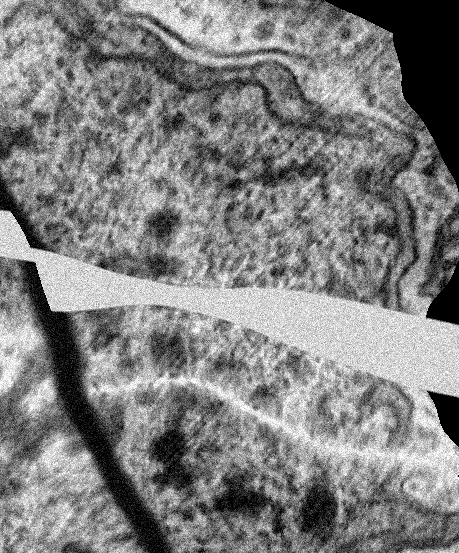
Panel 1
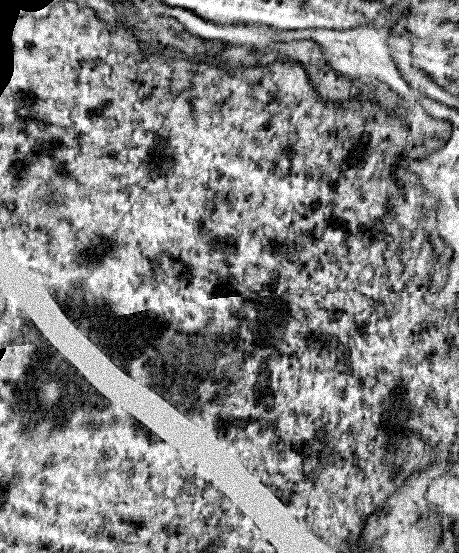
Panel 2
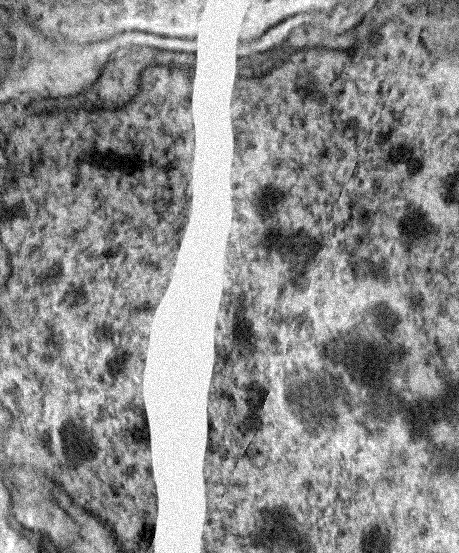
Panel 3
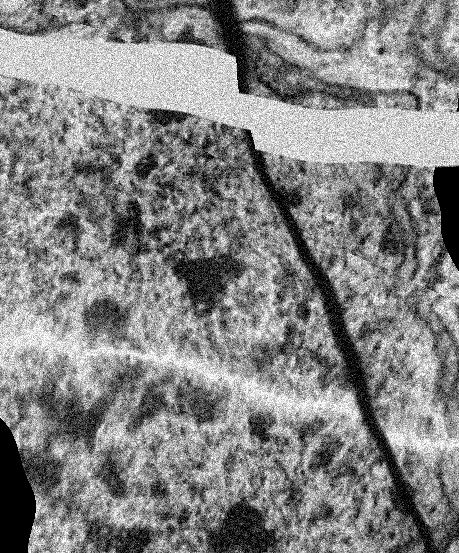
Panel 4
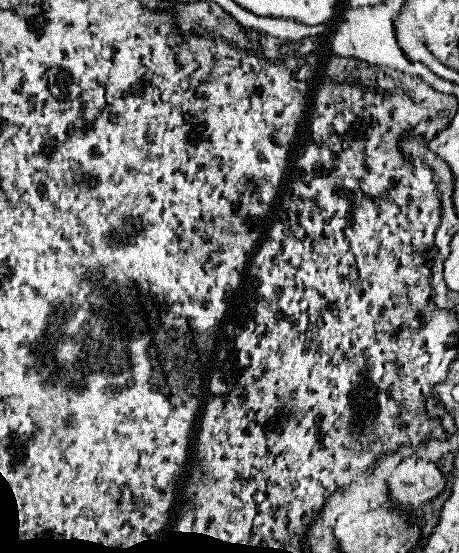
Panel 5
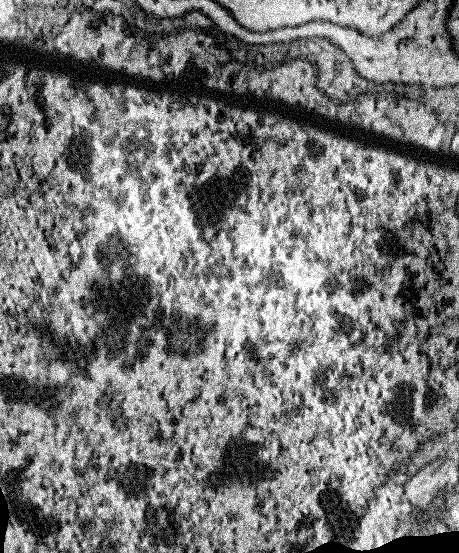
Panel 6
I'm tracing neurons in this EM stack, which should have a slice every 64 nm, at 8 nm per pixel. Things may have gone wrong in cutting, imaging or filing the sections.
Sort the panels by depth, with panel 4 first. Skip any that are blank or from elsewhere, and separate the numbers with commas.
4, 6, 3, 1, 5, 2

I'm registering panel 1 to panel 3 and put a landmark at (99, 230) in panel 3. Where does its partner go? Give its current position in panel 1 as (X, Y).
(296, 241)

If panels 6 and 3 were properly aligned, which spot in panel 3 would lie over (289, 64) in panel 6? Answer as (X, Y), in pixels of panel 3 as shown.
(169, 71)

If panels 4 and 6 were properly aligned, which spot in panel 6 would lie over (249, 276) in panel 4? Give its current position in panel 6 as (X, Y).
(259, 182)

